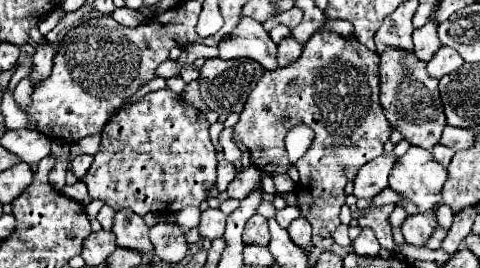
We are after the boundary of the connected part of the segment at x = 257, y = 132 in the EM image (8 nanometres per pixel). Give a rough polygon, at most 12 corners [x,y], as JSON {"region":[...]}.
{"region":[[323,30],[261,76],[235,124],[252,163],[293,166],[313,244],[329,250],[345,184],[393,132],[379,56]]}

